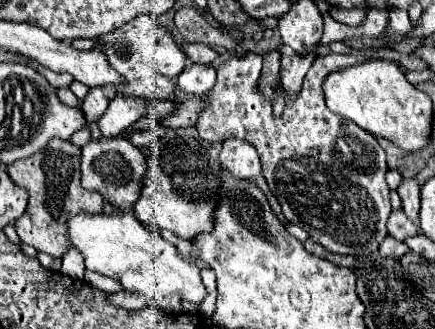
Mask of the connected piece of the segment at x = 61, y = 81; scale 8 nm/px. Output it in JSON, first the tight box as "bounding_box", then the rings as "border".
{"bounding_box":[31,63,73,87],"border":[[[31,63],[31,67],[35,67],[37,71],[41,71],[53,87],[68,87],[73,81],[73,76],[68,73],[55,73],[53,71],[49,71],[49,69],[41,67],[39,63]]]}

